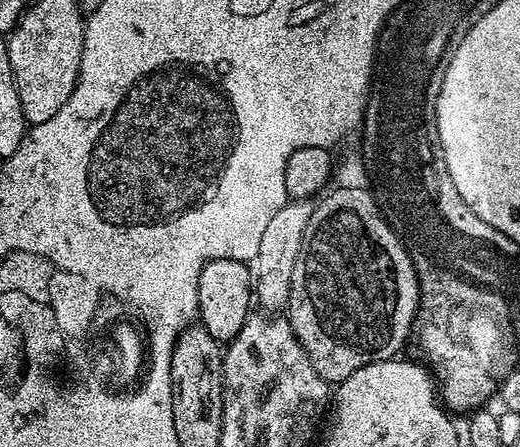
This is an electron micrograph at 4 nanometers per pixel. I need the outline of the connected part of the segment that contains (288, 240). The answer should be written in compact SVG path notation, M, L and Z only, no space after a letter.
M291 200L281 208L281 212L273 215L265 233L261 235L261 245L257 248L257 256L253 260L253 290L258 307L269 314L277 314L286 309L291 295L293 270L301 256L301 248L305 240L305 228L309 228L309 220L313 206L307 200Z

